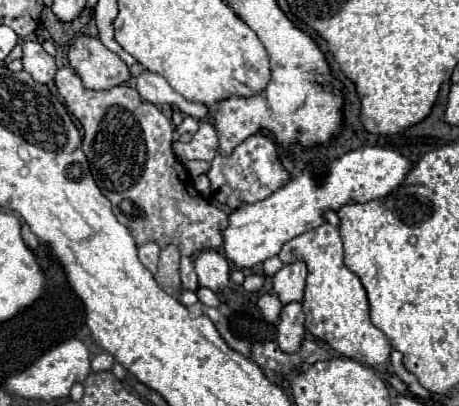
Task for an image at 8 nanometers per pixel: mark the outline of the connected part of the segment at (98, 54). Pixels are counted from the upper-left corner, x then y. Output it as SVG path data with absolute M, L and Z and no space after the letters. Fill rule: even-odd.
M78 37L70 45L68 61L88 89L110 89L130 79L128 65L96 37Z

